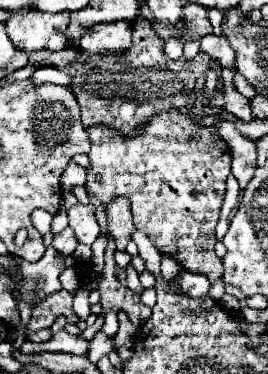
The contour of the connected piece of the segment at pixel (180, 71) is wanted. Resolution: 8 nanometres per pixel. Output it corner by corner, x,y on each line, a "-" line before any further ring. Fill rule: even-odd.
147,19
133,26
132,45
141,49
137,49
137,53
135,49
129,49
129,53
121,61
117,55
107,55
103,59
93,57
85,61
81,59
83,53
73,47
65,47
59,53
35,51
29,53
29,61
53,61
59,71
65,71
73,77
71,91
81,105
81,123
85,129
93,125
107,125
123,135
129,135
147,117
167,109
181,109
187,103
187,95
194,89
199,77
205,77
210,63
214,61
203,52
191,60
167,61
167,57
163,55
163,41

